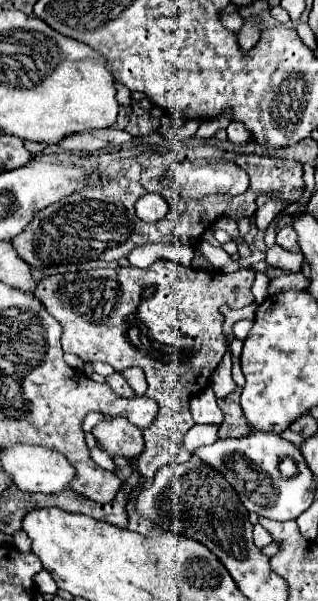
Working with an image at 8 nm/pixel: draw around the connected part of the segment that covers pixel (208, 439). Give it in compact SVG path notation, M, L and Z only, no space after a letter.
M195 425L189 429L185 435L185 447L189 451L201 447L201 445L211 445L219 439L219 425Z

